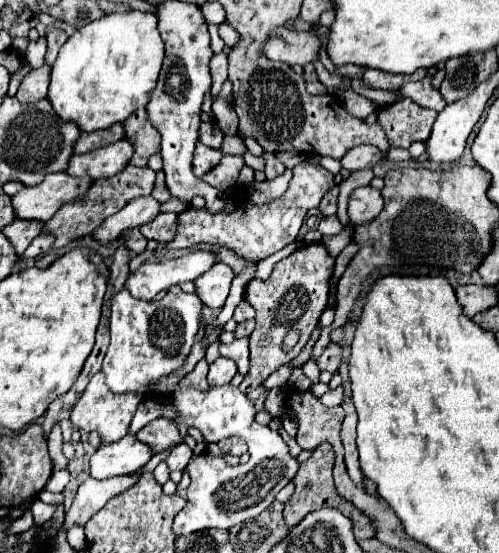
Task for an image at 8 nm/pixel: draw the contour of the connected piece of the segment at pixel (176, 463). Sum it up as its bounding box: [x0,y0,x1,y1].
[166,443,194,471]

